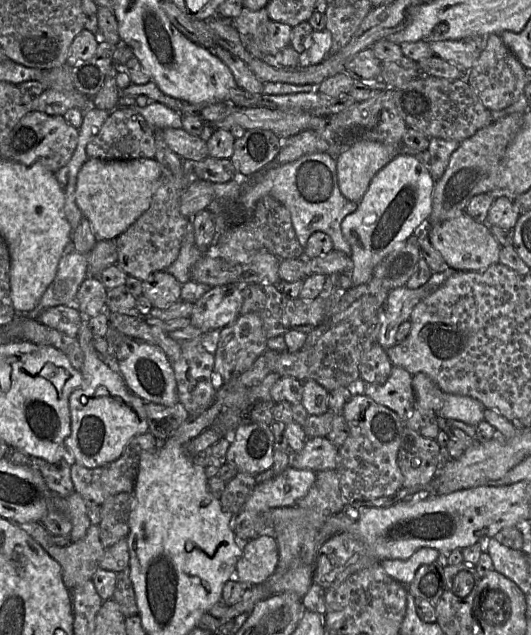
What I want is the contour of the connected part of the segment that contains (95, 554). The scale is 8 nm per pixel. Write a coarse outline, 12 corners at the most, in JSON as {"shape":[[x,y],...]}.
{"shape":[[41,523],[17,524],[61,566],[70,592],[92,579],[105,548],[98,525],[65,547]]}

